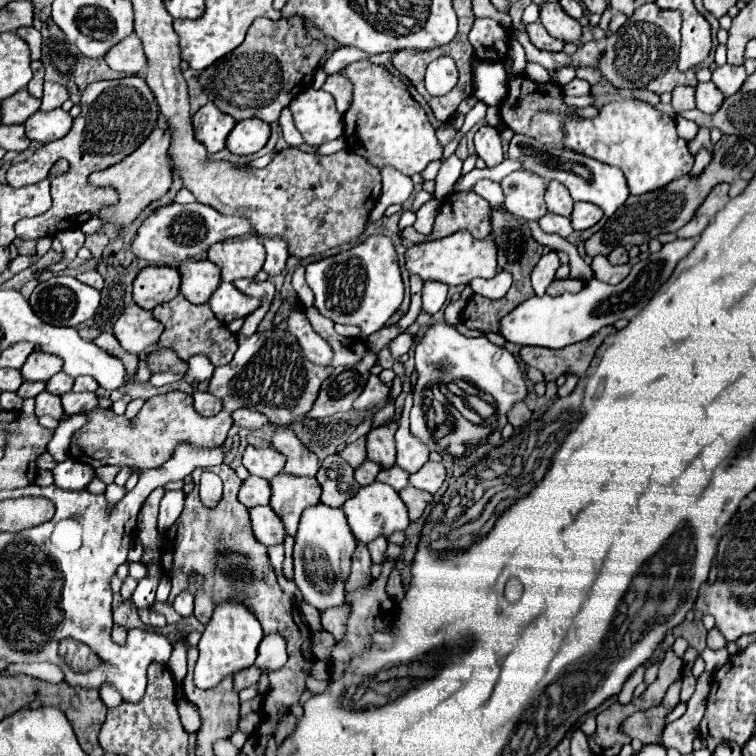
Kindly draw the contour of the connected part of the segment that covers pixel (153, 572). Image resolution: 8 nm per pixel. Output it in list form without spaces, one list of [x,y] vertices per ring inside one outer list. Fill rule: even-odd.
[[[149,563],[147,565],[147,577],[143,577],[131,597],[131,601],[143,609],[143,607],[151,607],[155,603],[155,591],[159,585],[159,575],[161,575],[161,567],[157,563]]]

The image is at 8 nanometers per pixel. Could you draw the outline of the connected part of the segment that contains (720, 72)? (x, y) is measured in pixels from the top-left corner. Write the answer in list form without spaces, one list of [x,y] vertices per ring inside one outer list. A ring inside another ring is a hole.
[[[723,65],[723,67],[717,67],[713,71],[713,83],[719,87],[719,91],[723,95],[735,95],[741,85],[745,83],[747,79],[747,73],[745,73],[745,67],[735,67],[735,65]]]

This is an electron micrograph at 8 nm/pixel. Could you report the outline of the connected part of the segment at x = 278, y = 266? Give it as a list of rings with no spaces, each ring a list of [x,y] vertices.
[[[277,239],[277,241],[263,241],[263,245],[265,245],[266,249],[266,259],[263,269],[267,271],[269,277],[275,277],[275,275],[279,275],[283,271],[285,261],[289,257],[287,245],[281,239]]]

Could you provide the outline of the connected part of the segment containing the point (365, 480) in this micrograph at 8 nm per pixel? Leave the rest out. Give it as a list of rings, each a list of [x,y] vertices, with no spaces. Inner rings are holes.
[[[363,461],[363,465],[355,469],[355,481],[357,481],[361,487],[371,485],[371,483],[375,481],[375,477],[377,477],[377,473],[379,473],[379,471],[381,471],[379,463],[373,463],[373,461]]]

